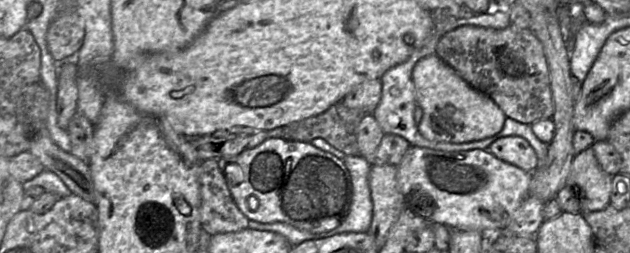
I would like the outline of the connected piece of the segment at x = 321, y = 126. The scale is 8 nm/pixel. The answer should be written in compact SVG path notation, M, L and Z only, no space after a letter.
M339 101L316 116L284 125L285 134L282 135L282 138L291 141L309 142L315 138L322 138L346 155L358 155L356 129L366 115L365 111L349 108L342 101Z

